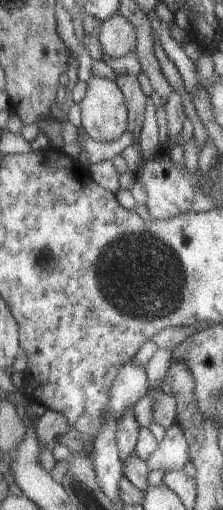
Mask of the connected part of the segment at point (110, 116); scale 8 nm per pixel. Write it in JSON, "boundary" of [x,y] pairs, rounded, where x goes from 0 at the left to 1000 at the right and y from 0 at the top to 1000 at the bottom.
{"boundary":[[[413,147],[359,204],[368,249],[399,271],[498,280],[574,255],[583,218],[516,157]]]}

